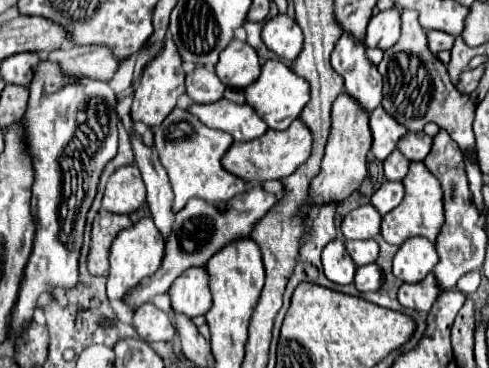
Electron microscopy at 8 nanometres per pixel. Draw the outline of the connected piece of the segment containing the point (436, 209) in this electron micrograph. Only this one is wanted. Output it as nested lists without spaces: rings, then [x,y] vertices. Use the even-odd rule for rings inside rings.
[[[411,163],[409,173],[403,179],[403,185],[405,185],[405,197],[403,197],[401,205],[383,217],[383,223],[381,223],[383,239],[391,245],[401,245],[403,241],[407,241],[409,237],[415,237],[415,235],[435,241],[435,237],[441,231],[439,227],[445,223],[443,191],[441,191],[439,179],[425,167],[425,163]]]

